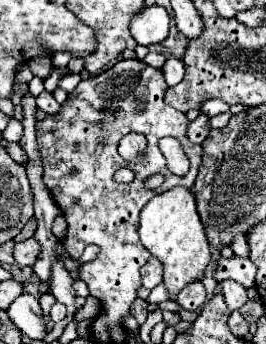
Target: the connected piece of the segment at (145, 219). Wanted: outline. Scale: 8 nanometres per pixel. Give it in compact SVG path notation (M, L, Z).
M175 186L167 192L157 194L141 212L139 236L143 246L163 262L163 268L165 268L163 280L167 284L171 300L175 300L175 294L185 284L203 278L211 258L211 250L205 236L205 228L195 208L195 196L189 188Z

